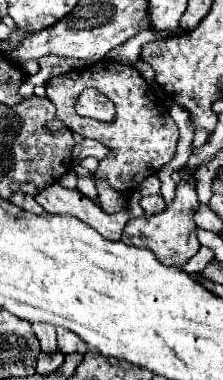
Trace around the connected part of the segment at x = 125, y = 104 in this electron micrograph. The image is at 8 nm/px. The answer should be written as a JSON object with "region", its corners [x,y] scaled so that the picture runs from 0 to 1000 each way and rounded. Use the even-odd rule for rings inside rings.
{"region":[[[435,161],[426,171],[399,171],[381,182],[327,182],[283,203],[229,208],[202,224],[202,234],[211,255],[256,282],[256,308],[318,345],[489,382],[498,403],[480,418],[444,429],[426,466],[471,471],[516,503],[570,508],[587,497],[614,497],[641,471],[695,461],[785,408],[785,382],[803,366],[794,329],[767,313],[749,282],[677,239],[677,224],[632,203],[632,192],[596,171],[543,171],[516,161]],[[381,229],[426,229],[516,271],[525,297],[498,324],[354,308],[336,297],[336,261]]]}

